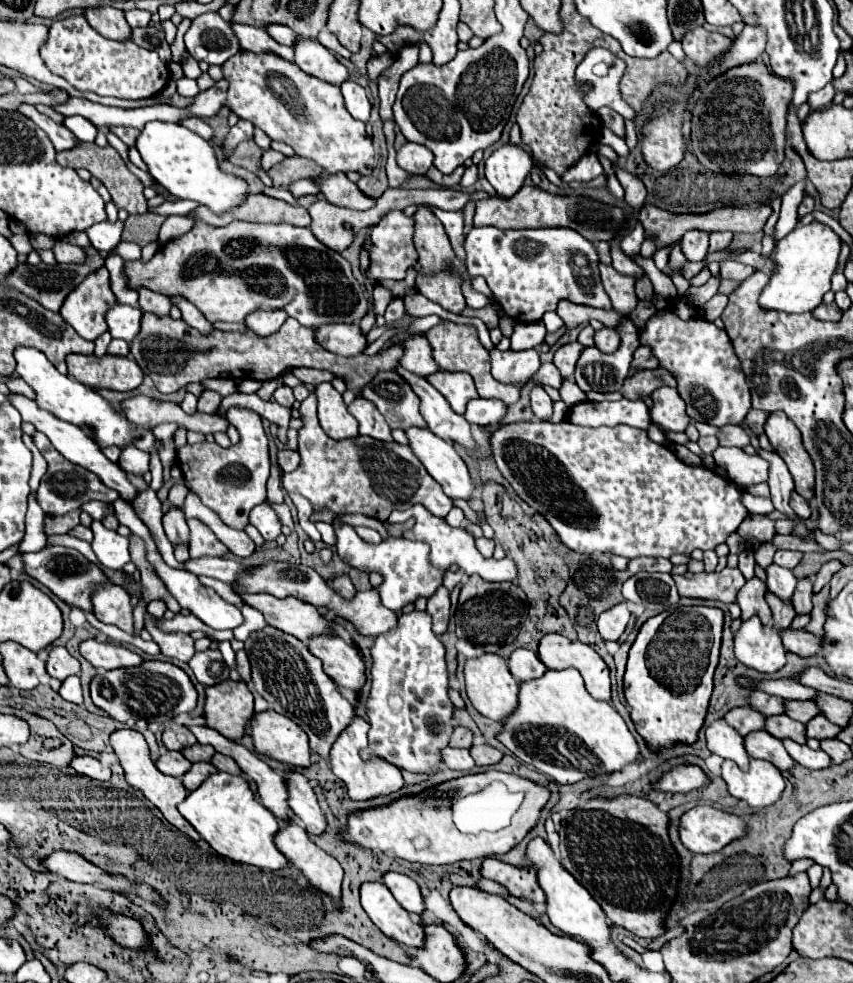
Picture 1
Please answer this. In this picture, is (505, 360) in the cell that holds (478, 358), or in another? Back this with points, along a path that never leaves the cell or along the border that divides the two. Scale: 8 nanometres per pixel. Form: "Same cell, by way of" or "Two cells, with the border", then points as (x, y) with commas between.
Two cells, with the border (488, 351), (491, 364), (491, 375), (493, 375), (495, 379), (498, 379), (498, 382), (510, 383), (511, 385), (522, 385)

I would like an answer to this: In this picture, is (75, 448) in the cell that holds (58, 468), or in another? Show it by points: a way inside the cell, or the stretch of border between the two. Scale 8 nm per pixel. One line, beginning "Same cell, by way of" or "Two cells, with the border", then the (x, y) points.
Two cells, with the border (37, 432), (41, 432), (49, 438), (52, 446), (61, 453), (62, 458), (68, 459), (72, 464), (93, 472), (107, 487), (118, 491), (120, 498)

